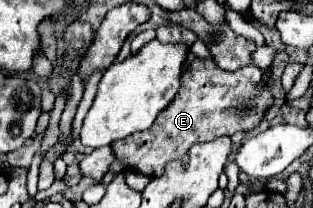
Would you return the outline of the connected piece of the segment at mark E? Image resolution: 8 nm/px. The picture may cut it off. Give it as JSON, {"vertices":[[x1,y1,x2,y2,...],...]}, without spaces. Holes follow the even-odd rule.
{"vertices":[[194,59,180,77,180,91,176,99,156,117,156,123,142,131,114,141,112,149,126,169,138,171,148,177,164,173,166,163,172,159,184,159,188,147,218,137,230,137,238,131,252,133,272,107,274,95,268,85,262,85,262,73,256,65,246,65,236,71,220,69,212,59],[232,107,232,117,230,117]]}

